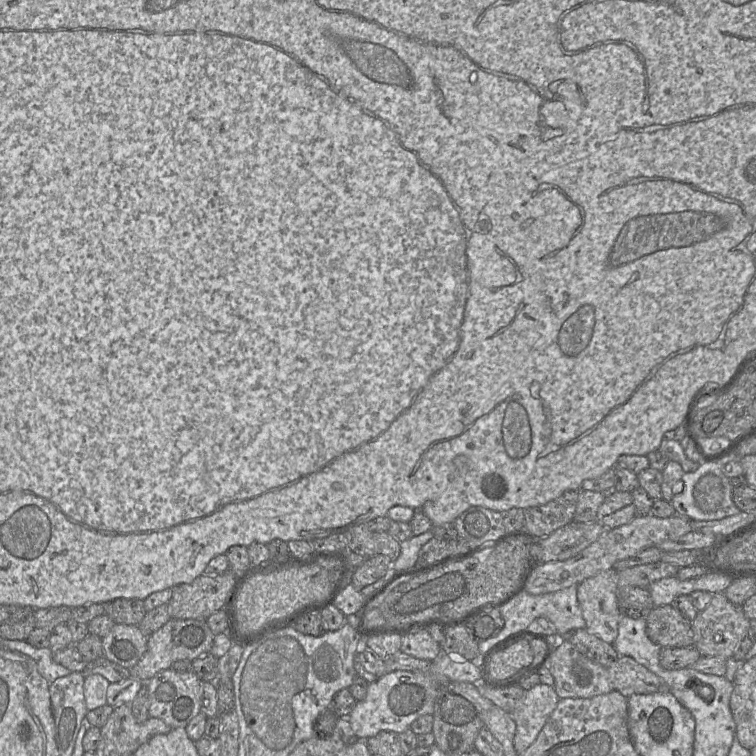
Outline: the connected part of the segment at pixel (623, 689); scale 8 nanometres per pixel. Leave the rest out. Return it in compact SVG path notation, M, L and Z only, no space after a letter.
M628 656L618 657L607 671L613 691L618 691L626 698L634 694L669 691L667 684L659 676Z

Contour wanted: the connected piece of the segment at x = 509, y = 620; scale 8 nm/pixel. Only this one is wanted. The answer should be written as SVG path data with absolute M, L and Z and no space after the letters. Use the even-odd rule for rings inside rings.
M572 585L568 588L547 594L531 595L523 591L516 595L509 602L499 607L501 616L504 619L504 626L500 633L494 638L477 642L480 656L493 645L515 634L527 632L527 627L538 617L547 618L554 624L559 640L578 629L584 629L586 624L577 598L577 588L578 585Z

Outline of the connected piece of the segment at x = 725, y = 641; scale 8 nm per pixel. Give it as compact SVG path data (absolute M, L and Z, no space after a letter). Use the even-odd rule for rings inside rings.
M724 593L713 594L707 607L697 612L692 621L693 646L701 657L717 657L728 660L747 636L750 620L744 615L742 606L732 604Z

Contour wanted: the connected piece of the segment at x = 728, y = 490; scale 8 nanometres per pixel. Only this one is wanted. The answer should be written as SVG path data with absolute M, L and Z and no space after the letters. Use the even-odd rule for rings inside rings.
M703 462L695 471L684 472L682 476L683 489L674 494L670 503L677 514L687 516L691 520L709 521L721 520L740 512L732 499L733 487L722 472L719 462Z

